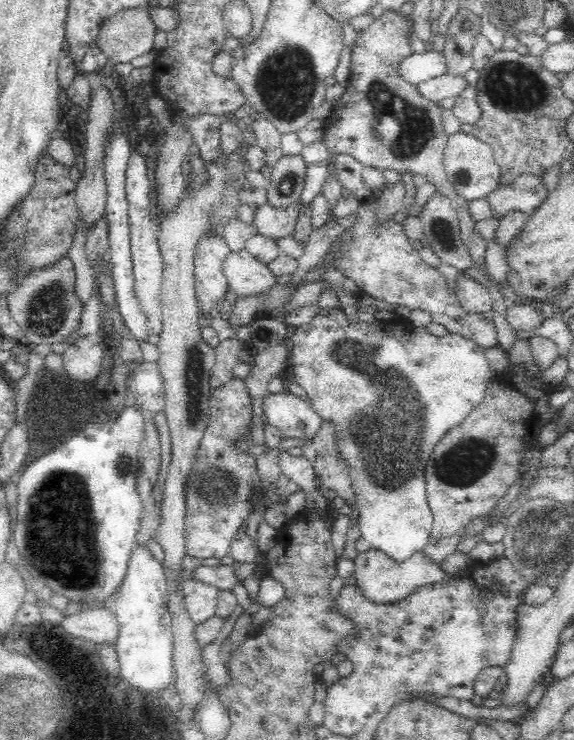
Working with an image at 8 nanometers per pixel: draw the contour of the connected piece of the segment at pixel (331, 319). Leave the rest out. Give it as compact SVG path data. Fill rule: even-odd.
M334 311L329 315L318 315L310 322L292 329L290 334L290 360L294 367L296 384L300 385L308 394L312 410L323 420L336 425L337 449L346 459L350 467L350 479L354 488L355 500L359 508L359 529L362 538L368 542L370 548L380 550L390 559L401 563L413 554L420 552L430 540L432 528L432 511L427 504L425 466L432 454L432 448L438 444L438 440L446 434L446 430L459 426L466 416L485 398L486 390L493 384L490 364L486 359L484 349L461 335L448 333L446 336L431 336L426 327L416 327L409 320L400 316L383 316L379 323L367 324L363 321L348 324L348 317L344 311Z

